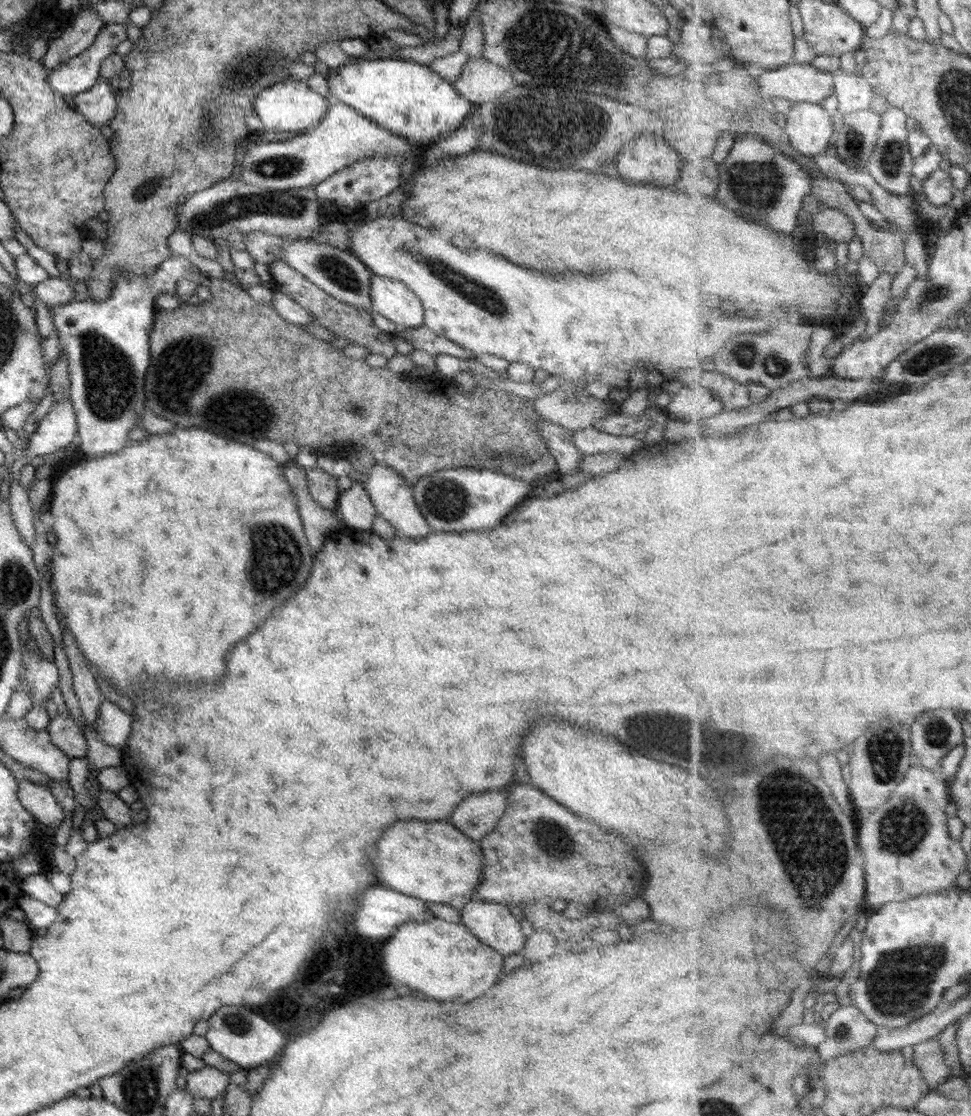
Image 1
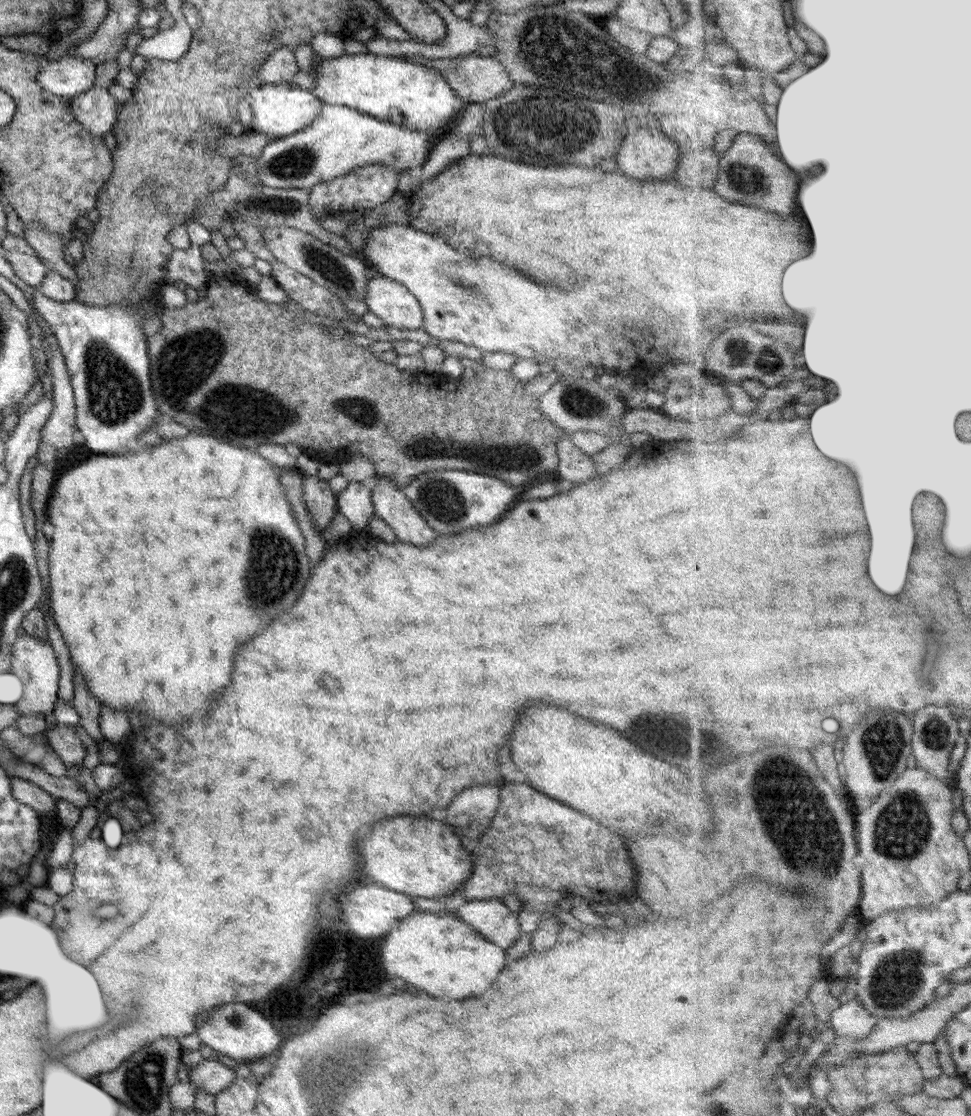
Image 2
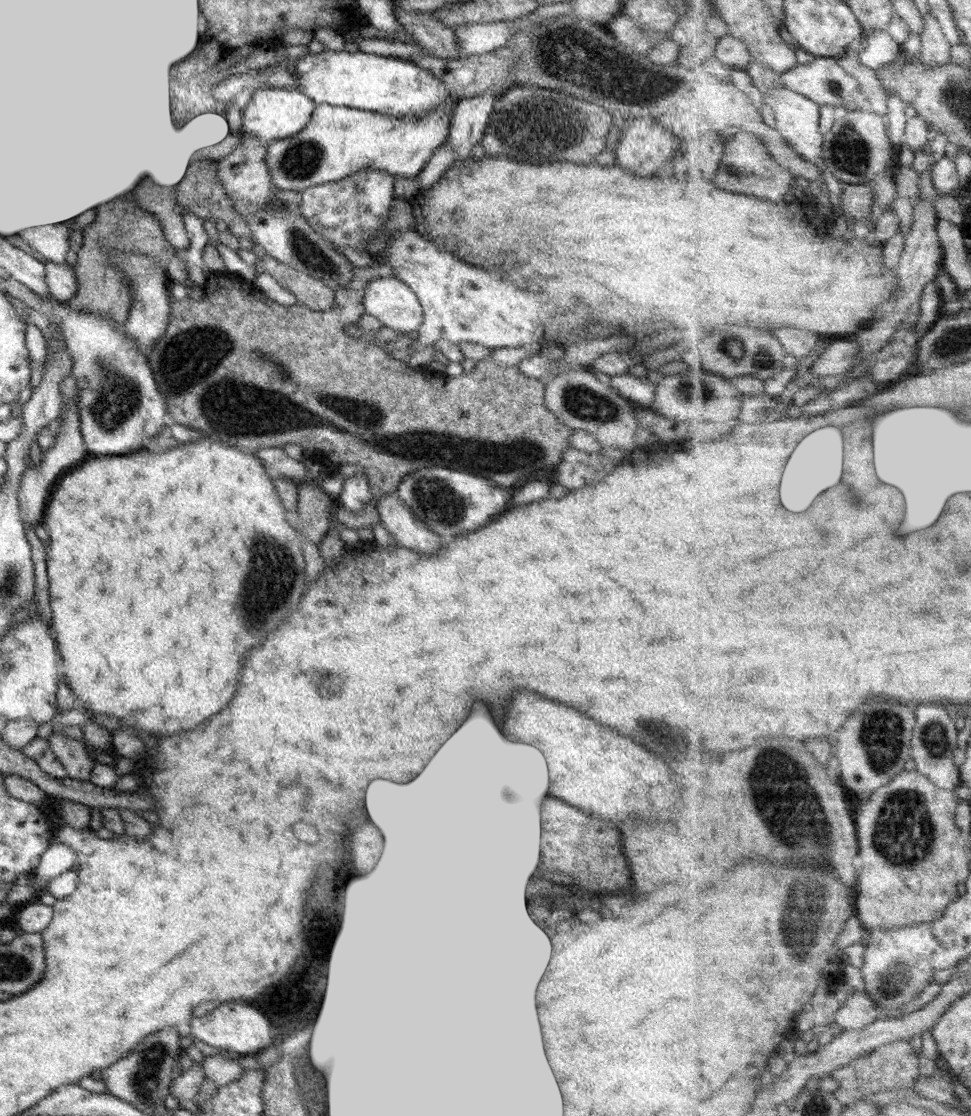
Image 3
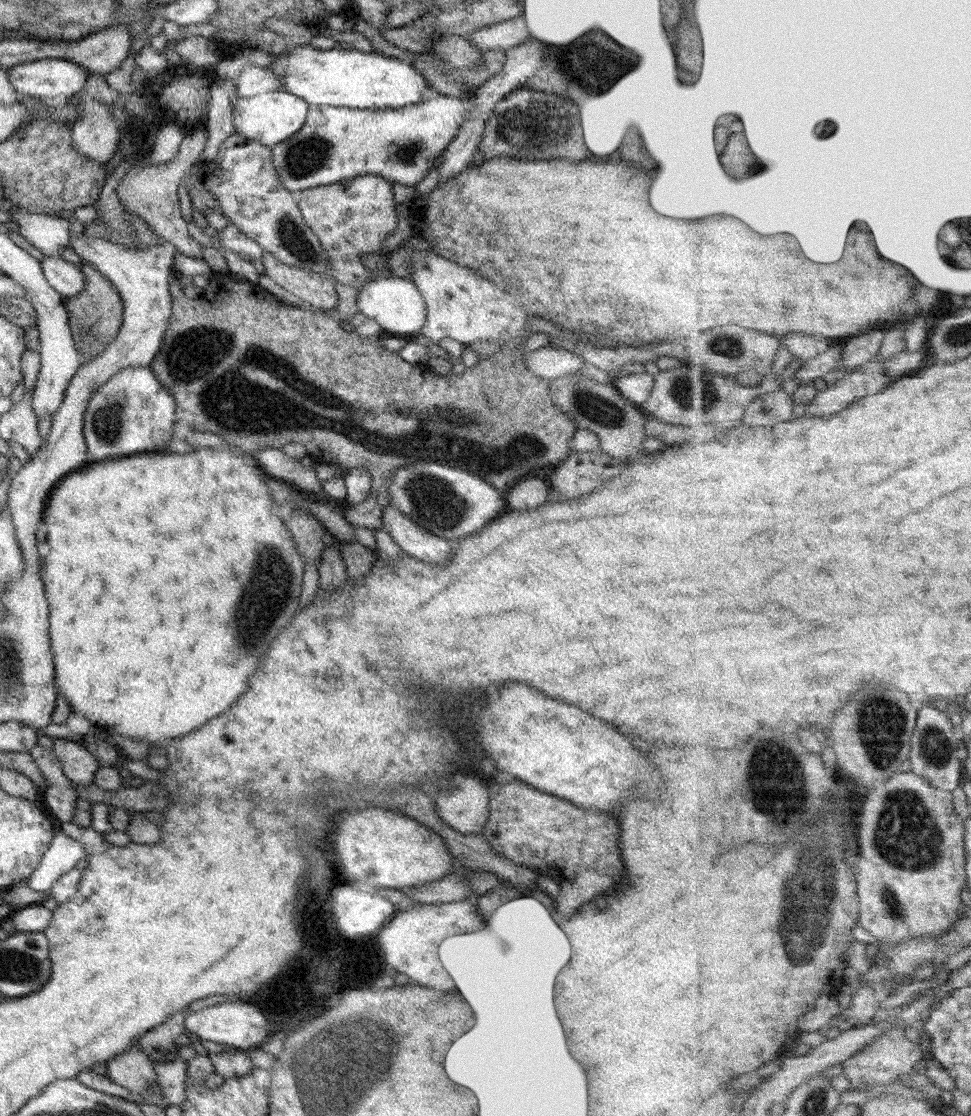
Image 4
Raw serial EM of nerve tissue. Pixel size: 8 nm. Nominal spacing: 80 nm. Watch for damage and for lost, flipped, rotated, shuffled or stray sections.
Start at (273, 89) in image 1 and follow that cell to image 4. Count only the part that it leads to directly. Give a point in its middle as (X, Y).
(268, 119)

